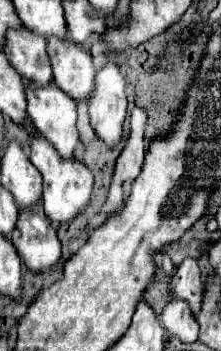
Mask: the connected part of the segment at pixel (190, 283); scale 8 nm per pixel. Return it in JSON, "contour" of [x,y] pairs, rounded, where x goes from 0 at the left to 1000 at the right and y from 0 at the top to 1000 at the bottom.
{"contour":[[[842,735],[769,798],[769,838],[805,855],[860,860],[864,889],[887,897],[914,869],[914,809],[896,775],[896,735]]]}

